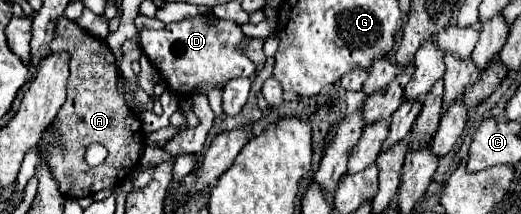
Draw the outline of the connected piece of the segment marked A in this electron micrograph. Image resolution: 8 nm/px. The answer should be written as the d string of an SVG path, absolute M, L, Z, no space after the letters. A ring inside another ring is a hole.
M61 16L57 20L55 36L53 36L49 48L53 52L67 50L71 54L71 62L69 62L71 76L69 76L69 82L67 82L67 102L61 106L57 118L53 120L53 124L49 127L57 130L57 142L50 147L46 147L43 143L43 134L39 144L40 147L45 148L48 163L55 170L55 180L59 184L61 194L67 196L67 198L81 198L81 196L93 196L95 192L105 190L105 188L119 186L121 180L125 180L133 172L133 168L137 166L139 156L141 156L141 146L145 146L145 136L143 136L143 128L141 128L139 118L133 114L133 110L127 108L125 100L117 94L117 68L115 68L115 58L113 58L109 46L105 42L93 38L91 34L85 34L77 24L69 22L65 16ZM91 142L99 142L109 150L107 162L97 166L97 168L89 168L85 158L83 158L85 148Z

